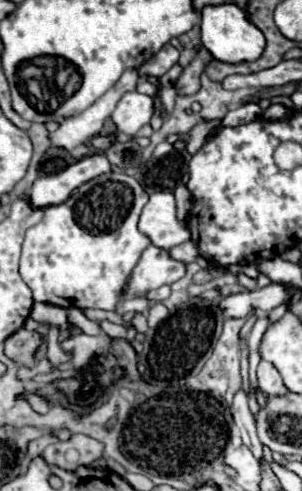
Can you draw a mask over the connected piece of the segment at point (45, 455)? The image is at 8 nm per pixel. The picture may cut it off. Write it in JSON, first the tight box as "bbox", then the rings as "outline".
{"bbox":[41,434,103,472],"outline":[[[79,434],[79,436],[71,436],[67,442],[49,444],[41,452],[41,458],[47,464],[59,466],[67,472],[75,472],[79,466],[89,466],[93,460],[97,460],[101,452],[103,452],[101,442]]]}

